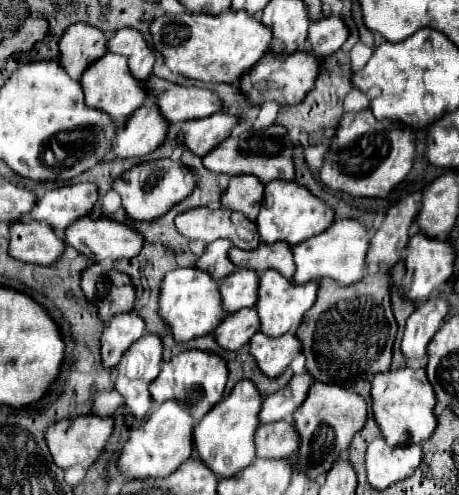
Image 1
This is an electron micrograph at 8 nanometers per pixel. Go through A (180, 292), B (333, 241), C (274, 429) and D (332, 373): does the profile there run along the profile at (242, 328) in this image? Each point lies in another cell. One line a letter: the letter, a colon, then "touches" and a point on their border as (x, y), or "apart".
A: touches (220, 323)
B: apart
C: apart
D: apart

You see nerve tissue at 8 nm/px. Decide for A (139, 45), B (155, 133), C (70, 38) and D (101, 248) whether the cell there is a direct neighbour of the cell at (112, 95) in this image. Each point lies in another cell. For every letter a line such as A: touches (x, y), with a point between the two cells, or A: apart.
A: touches (127, 65)
B: touches (132, 113)
C: touches (90, 63)
D: apart

